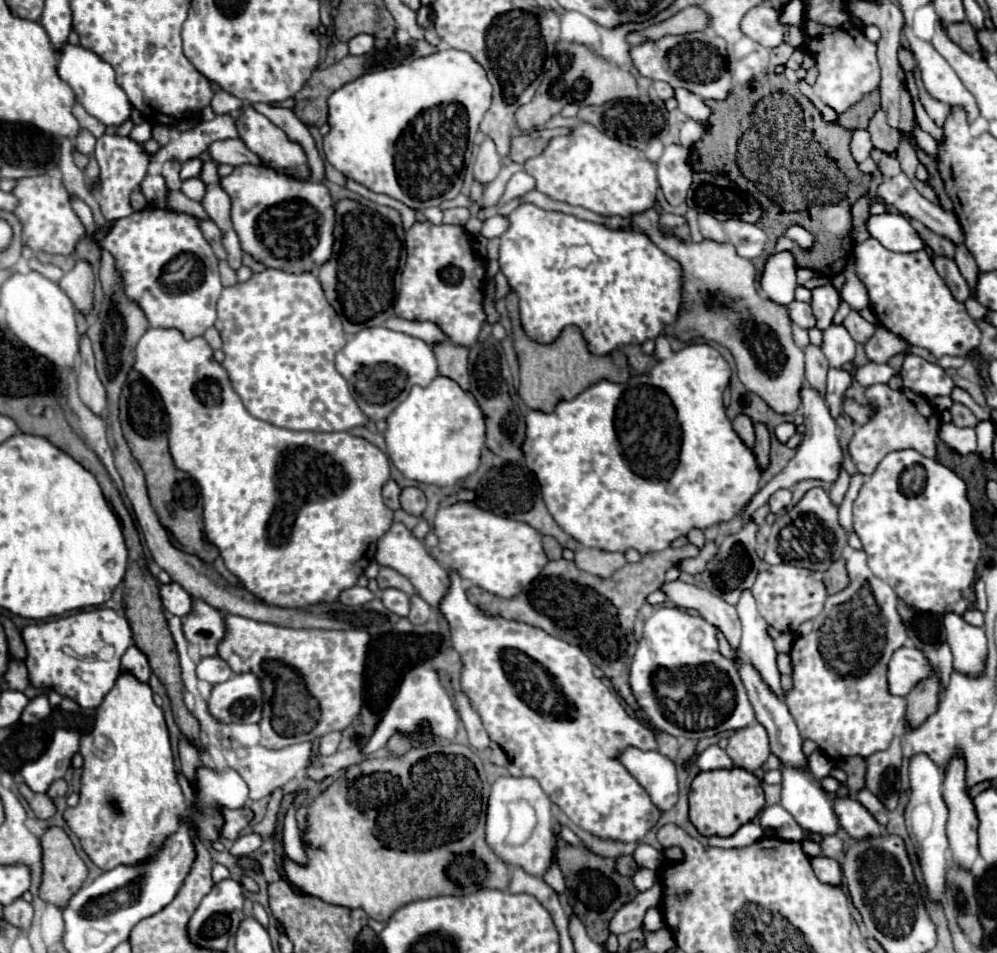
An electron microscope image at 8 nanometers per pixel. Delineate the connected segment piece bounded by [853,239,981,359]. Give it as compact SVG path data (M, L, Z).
M867 239L855 245L853 257L857 259L857 273L869 289L871 309L883 327L903 337L909 345L931 351L937 359L943 355L967 355L979 345L981 331L967 315L965 305L951 297L927 251L891 253L877 239Z

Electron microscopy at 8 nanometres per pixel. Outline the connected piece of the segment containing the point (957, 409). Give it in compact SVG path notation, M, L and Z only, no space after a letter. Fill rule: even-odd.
M953 403L953 407L949 409L951 411L951 423L953 425L957 425L957 427L975 427L975 423L977 423L977 419L969 413L969 409L965 407L965 405L961 405L961 403Z

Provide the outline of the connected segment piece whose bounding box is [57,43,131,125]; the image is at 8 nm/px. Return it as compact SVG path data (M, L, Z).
M67 43L63 51L57 55L57 71L59 77L71 85L75 97L81 101L85 111L97 117L103 125L121 125L125 119L129 119L131 103L125 91L117 85L113 67L109 63L103 63L95 53L83 49L81 45Z

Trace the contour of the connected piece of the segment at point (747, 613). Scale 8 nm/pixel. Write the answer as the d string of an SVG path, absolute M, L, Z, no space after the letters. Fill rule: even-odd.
M743 591L743 597L737 603L737 613L743 625L743 637L741 637L739 651L745 655L747 661L751 661L751 665L761 675L761 679L767 683L767 687L777 697L783 697L779 669L775 663L777 651L773 647L773 639L767 633L767 621L759 615L751 591Z

